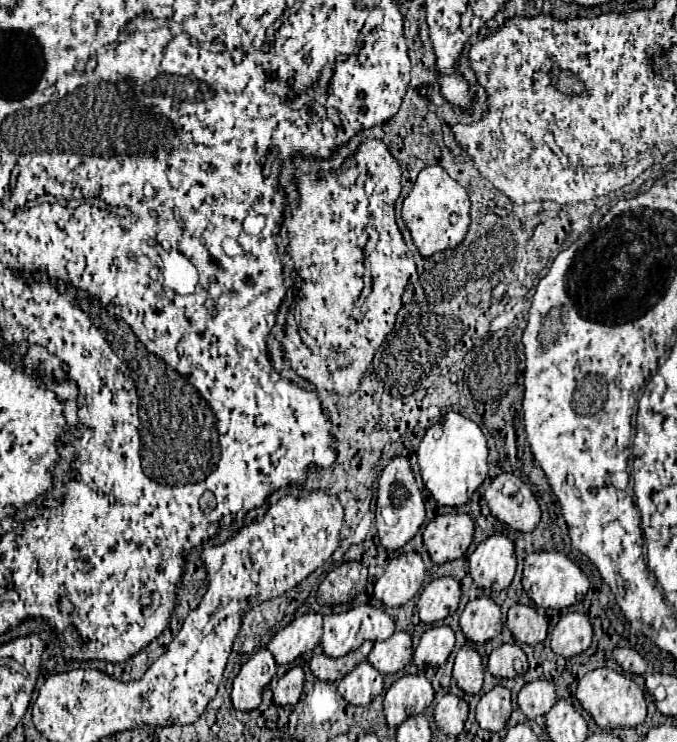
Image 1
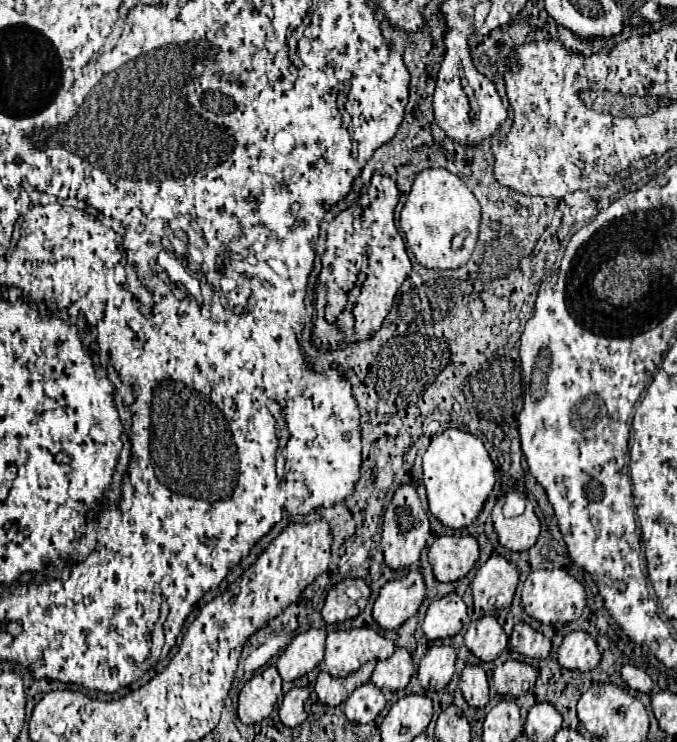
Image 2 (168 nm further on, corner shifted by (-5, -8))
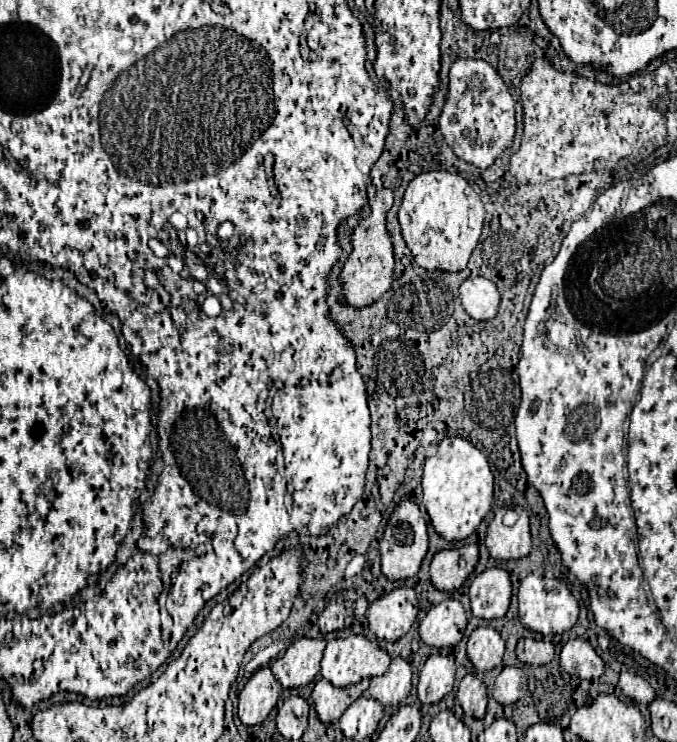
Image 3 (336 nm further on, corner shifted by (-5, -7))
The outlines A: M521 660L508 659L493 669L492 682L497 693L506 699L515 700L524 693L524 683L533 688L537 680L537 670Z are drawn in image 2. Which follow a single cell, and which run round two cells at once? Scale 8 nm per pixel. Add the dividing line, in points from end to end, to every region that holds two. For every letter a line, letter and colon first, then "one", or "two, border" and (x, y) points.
A: one

